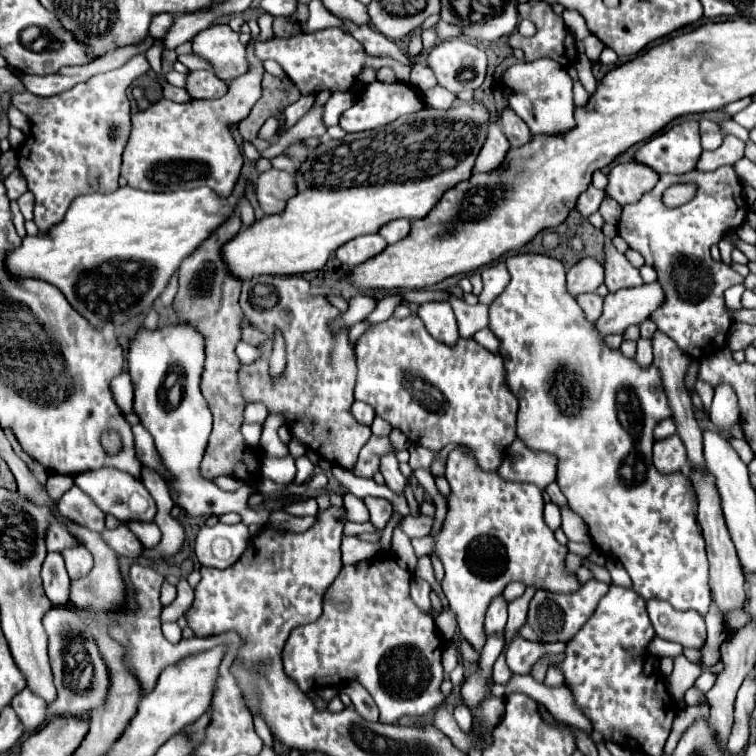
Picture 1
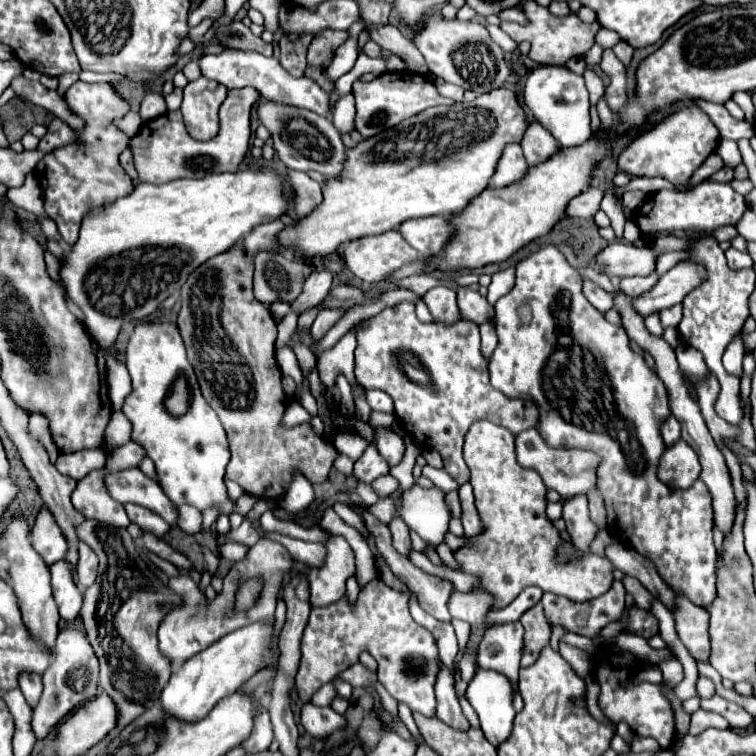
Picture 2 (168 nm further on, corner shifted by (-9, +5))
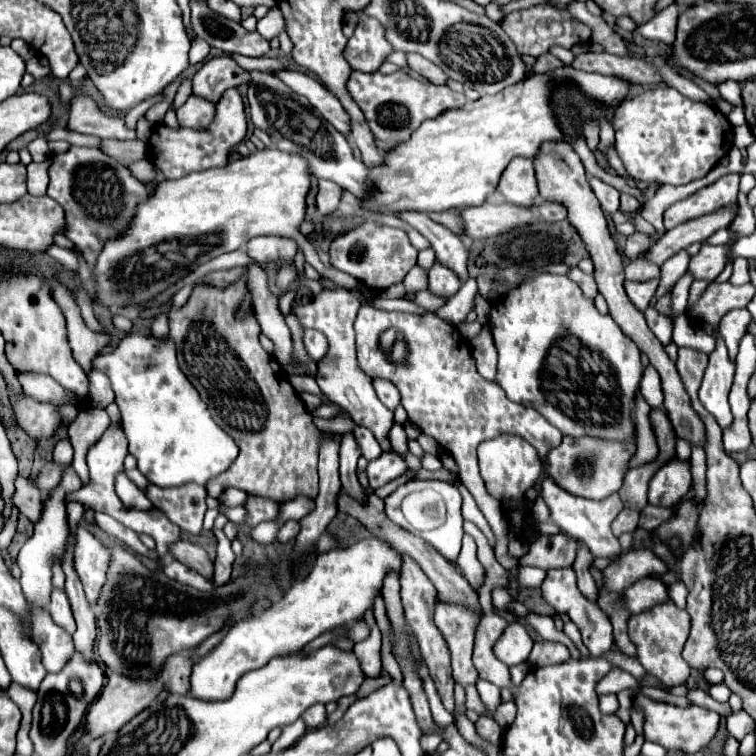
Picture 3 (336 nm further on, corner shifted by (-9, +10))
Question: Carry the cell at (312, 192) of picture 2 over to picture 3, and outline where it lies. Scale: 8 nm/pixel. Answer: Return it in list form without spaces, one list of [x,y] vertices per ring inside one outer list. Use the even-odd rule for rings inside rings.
[[[320,179],[318,181],[318,193],[316,193],[316,211],[318,211],[318,215],[330,215],[338,207],[340,193],[342,193],[342,189],[338,185],[334,185],[332,181]]]

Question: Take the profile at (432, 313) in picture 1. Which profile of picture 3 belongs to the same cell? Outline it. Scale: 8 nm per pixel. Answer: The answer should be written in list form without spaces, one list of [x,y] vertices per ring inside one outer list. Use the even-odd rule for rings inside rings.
[[[438,263],[432,265],[432,269],[428,273],[428,279],[430,279],[428,291],[432,295],[444,299],[444,301],[454,297],[454,293],[458,293],[458,289],[460,289],[458,277],[450,269],[446,269],[444,265],[438,265]]]

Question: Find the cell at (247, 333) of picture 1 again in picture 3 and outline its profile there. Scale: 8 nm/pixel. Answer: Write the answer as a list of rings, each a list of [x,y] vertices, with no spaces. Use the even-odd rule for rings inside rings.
[[[418,291],[418,293],[414,293],[412,303],[420,305],[420,307],[424,307],[424,309],[428,309],[428,311],[436,311],[438,307],[444,305],[444,301],[438,299],[438,297],[434,297],[430,291]]]

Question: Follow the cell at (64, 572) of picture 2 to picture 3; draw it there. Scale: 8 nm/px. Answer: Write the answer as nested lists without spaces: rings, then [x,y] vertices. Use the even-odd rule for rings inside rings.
[[[54,587],[54,591],[52,591],[52,599],[50,599],[50,605],[48,605],[48,611],[50,611],[52,619],[54,619],[58,625],[62,625],[68,633],[74,633],[76,623],[74,623],[72,609],[70,609],[70,601],[68,601],[64,589]]]

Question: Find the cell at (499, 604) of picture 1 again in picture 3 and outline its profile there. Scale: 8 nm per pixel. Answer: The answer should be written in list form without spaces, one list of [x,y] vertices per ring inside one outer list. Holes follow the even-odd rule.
[[[520,623],[508,625],[500,635],[500,639],[494,643],[494,655],[506,665],[526,661],[530,649],[532,649],[532,637]]]

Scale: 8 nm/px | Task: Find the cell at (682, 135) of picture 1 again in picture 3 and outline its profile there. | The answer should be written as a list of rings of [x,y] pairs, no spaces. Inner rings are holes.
[[[672,87],[650,89],[614,111],[616,151],[630,177],[644,183],[686,185],[704,177],[733,146],[733,126],[716,107],[692,101]]]

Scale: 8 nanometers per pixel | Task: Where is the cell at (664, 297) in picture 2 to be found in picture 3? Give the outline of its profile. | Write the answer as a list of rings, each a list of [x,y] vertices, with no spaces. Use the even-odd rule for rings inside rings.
[[[704,243],[700,247],[700,251],[690,259],[690,265],[688,265],[690,275],[694,279],[702,279],[708,283],[714,281],[724,269],[724,263],[728,259],[728,249],[730,249],[730,245],[714,247],[714,245]]]

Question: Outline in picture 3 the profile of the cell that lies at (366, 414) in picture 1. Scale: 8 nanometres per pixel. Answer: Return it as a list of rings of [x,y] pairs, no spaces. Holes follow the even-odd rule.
[[[374,379],[374,391],[378,395],[378,399],[388,407],[388,409],[396,409],[400,405],[400,393],[398,389],[394,389],[394,385],[386,379]]]

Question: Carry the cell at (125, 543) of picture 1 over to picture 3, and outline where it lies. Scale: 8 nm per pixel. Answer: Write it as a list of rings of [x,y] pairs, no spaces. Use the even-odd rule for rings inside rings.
[[[176,541],[176,543],[170,545],[168,553],[170,553],[174,559],[182,561],[184,565],[190,565],[190,567],[192,567],[194,571],[198,571],[202,577],[208,577],[208,579],[212,577],[212,561],[208,559],[208,553],[206,553],[202,547],[194,545],[194,543],[190,543],[190,541]]]

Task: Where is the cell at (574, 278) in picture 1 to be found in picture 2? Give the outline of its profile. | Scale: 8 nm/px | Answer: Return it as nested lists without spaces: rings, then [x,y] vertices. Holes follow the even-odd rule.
[[[614,242],[596,254],[592,266],[606,274],[616,276],[646,276],[656,268],[658,252],[648,246],[634,246],[626,242]]]

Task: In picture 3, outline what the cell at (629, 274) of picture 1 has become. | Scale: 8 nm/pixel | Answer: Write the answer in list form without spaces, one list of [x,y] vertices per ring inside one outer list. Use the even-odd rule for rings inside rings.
[[[648,279],[648,281],[626,281],[624,283],[624,289],[626,289],[630,301],[640,311],[644,311],[650,305],[650,299],[652,299],[656,287],[658,287],[658,281],[654,281],[654,279]]]

